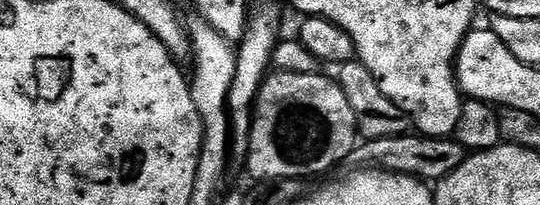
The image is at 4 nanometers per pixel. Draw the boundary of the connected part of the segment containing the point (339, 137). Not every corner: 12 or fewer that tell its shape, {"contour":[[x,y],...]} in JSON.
{"contour":[[269,72],[246,166],[295,181],[347,162],[350,99],[318,73]]}

